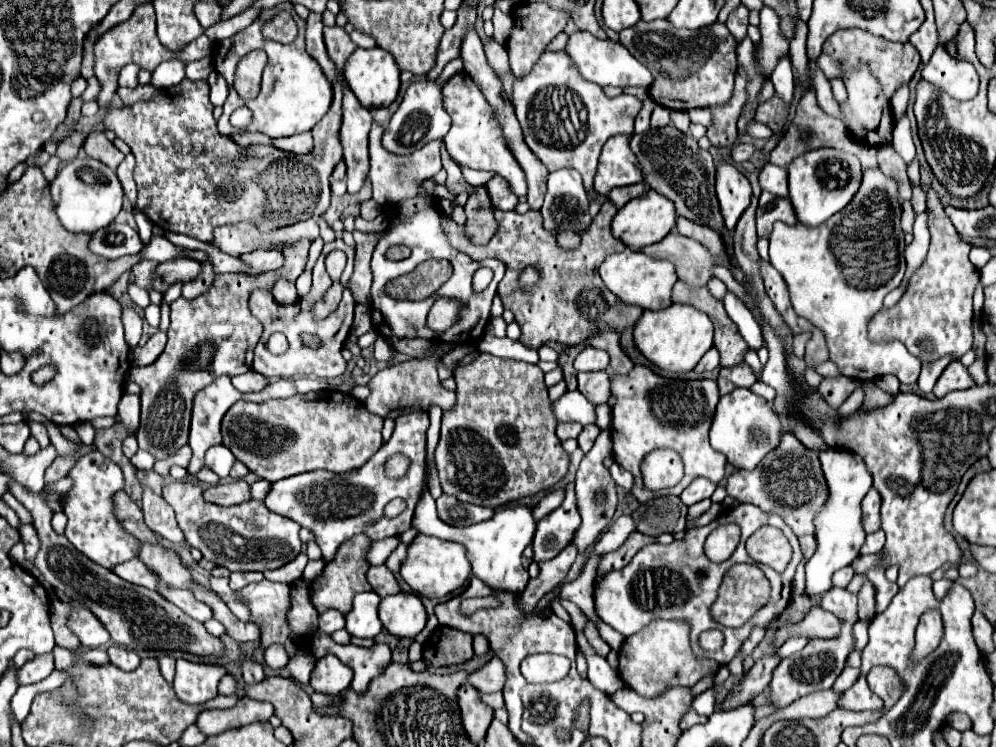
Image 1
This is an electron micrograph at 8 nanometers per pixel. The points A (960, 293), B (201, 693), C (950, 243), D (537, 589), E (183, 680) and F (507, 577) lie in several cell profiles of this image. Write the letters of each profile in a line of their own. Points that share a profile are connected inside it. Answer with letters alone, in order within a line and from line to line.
A C
B E
D
F

